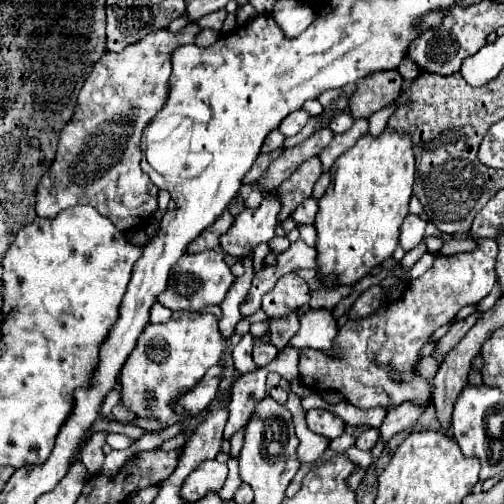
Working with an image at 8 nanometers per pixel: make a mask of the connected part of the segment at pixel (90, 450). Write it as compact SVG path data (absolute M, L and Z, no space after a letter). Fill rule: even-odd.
M102 431L102 433L94 433L90 437L90 441L94 441L94 443L86 443L86 447L82 449L82 453L80 453L80 459L84 461L84 465L86 465L86 469L88 469L88 473L96 473L100 467L102 467L102 463L104 463L104 453L102 453L102 445L106 443L106 433Z

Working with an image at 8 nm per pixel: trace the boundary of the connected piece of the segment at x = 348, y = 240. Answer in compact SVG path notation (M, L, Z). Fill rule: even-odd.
M386 127L378 137L362 135L358 143L342 153L332 169L332 181L318 201L318 273L336 273L340 283L360 281L372 267L386 261L398 247L398 229L408 215L414 183L414 153L408 133Z

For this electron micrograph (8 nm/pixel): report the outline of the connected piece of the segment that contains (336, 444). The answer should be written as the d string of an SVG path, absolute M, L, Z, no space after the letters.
M344 433L344 435L340 435L340 437L336 437L336 439L332 439L332 441L330 441L330 449L344 453L350 445L354 445L354 441L356 441L356 439L354 439L354 435Z

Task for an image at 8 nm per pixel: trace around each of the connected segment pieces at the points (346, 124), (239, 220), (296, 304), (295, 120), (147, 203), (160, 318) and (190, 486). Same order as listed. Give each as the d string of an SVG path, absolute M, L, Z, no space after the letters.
M343 112L338 115L333 122L330 123L330 128L334 133L343 133L350 129L354 122L354 118L349 112Z
M264 195L264 201L258 209L244 209L220 237L220 249L230 257L246 257L254 251L256 245L268 243L274 237L276 215L280 211L280 201L276 195Z
M296 273L282 275L272 291L268 291L262 299L262 309L270 319L288 315L300 307L306 307L310 301L308 283Z
M298 109L296 113L290 113L290 115L280 123L280 131L282 131L286 137L292 137L292 135L296 135L296 133L306 125L308 119L310 119L310 115L308 115L304 109Z
M196 23L186 25L176 33L168 33L160 29L150 33L142 41L136 41L124 47L120 53L104 53L100 61L96 61L92 73L88 75L76 103L76 111L68 125L60 131L56 157L44 173L36 189L36 213L38 217L52 219L60 211L76 205L92 205L104 217L108 217L120 231L132 231L134 227L144 227L150 223L154 211L158 209L158 187L150 181L150 177L140 169L140 137L142 129L148 121L164 107L168 99L168 79L172 69L172 53L188 43L194 43L200 27Z
M154 303L152 305L152 309L150 309L150 323L164 323L164 321L168 321L172 317L172 311L170 309L166 309L164 305L160 305L160 303Z
M204 461L200 467L196 467L184 481L180 497L186 503L194 503L202 499L208 493L218 493L226 481L228 467L218 461Z

